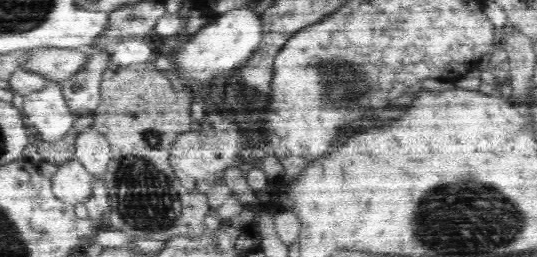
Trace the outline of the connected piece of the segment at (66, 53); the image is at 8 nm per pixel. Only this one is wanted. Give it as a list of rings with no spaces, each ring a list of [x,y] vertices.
[[[37,45],[27,49],[27,57],[19,61],[17,69],[44,77],[46,80],[63,82],[77,73],[85,61],[85,51],[80,48]]]

